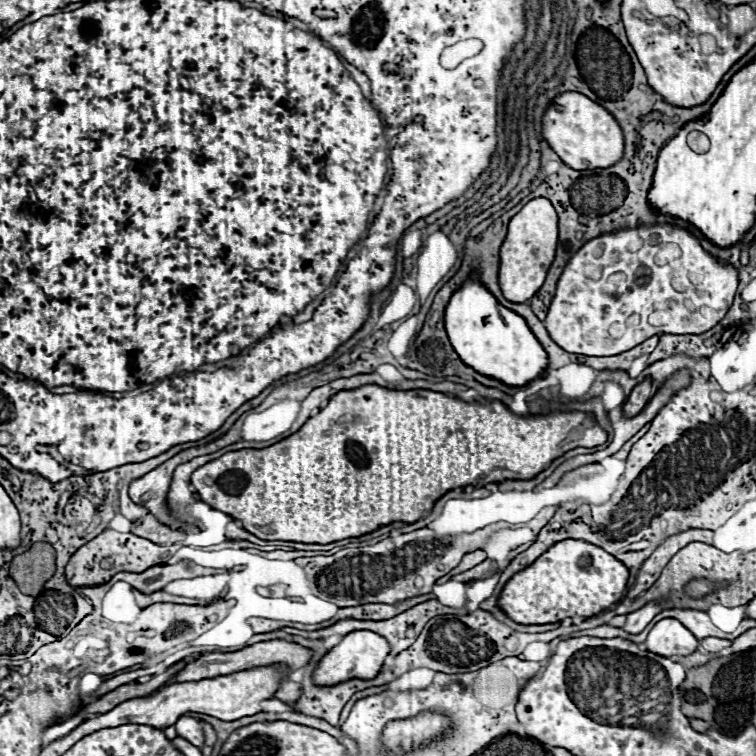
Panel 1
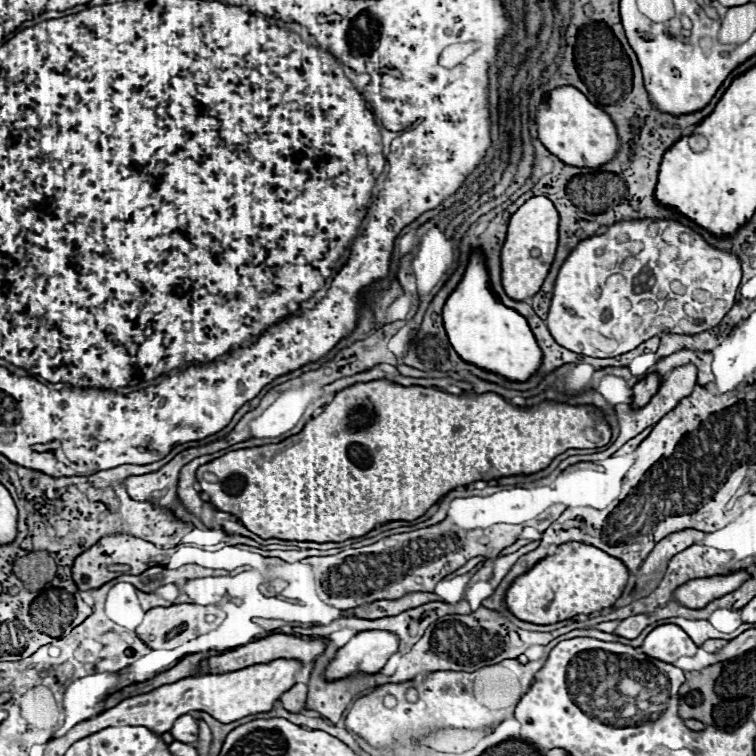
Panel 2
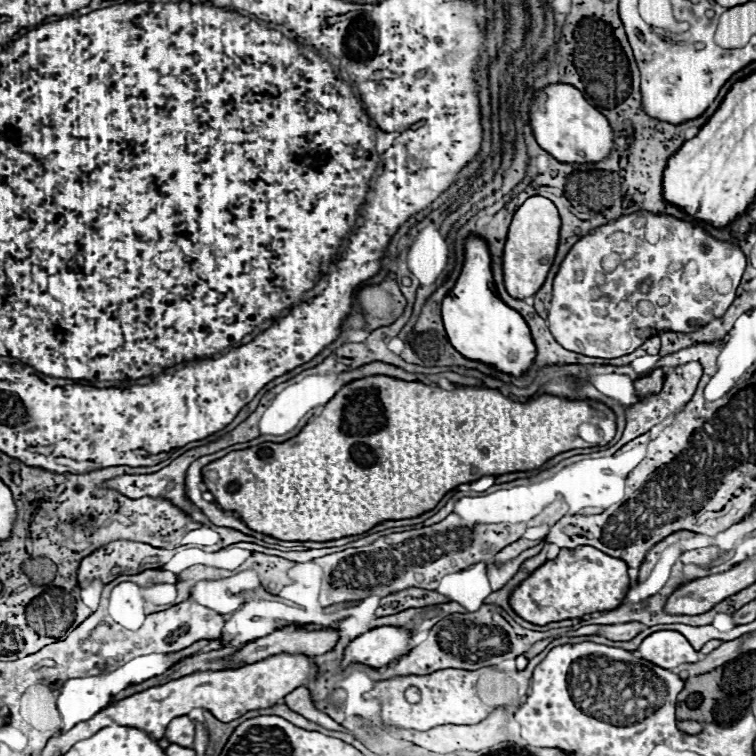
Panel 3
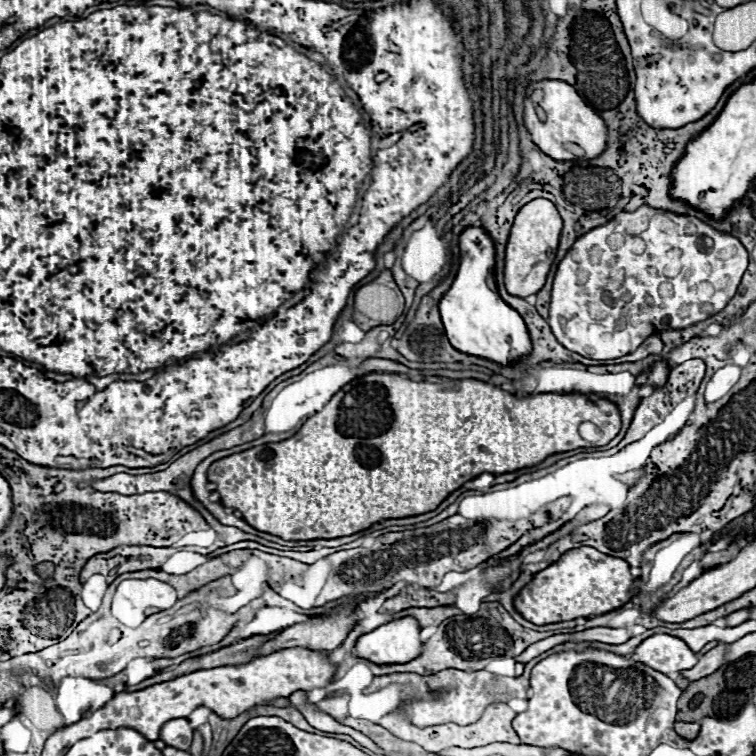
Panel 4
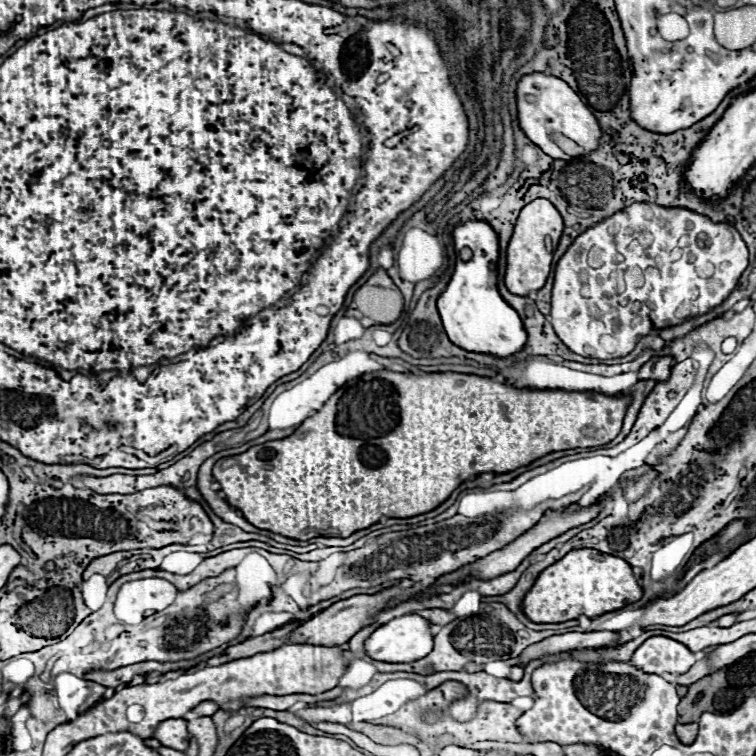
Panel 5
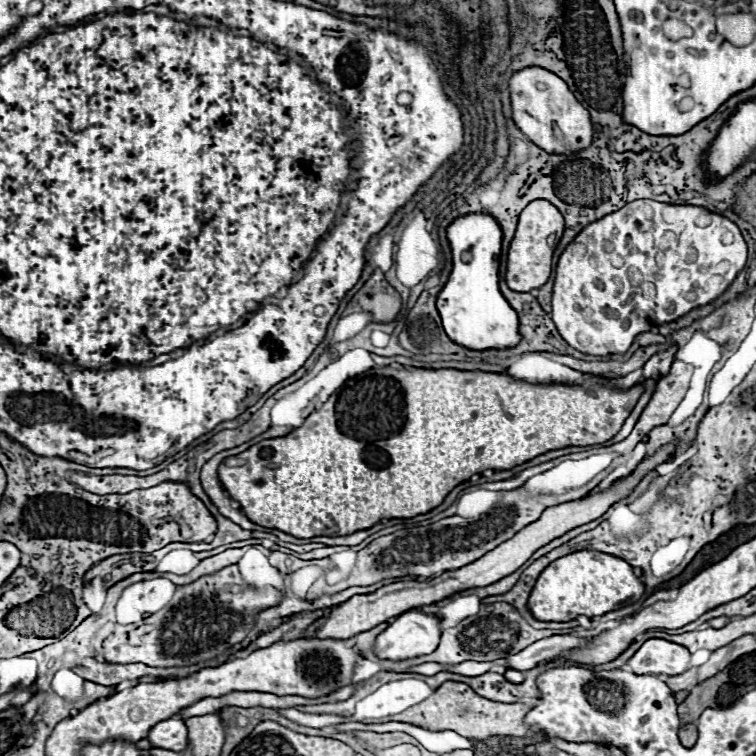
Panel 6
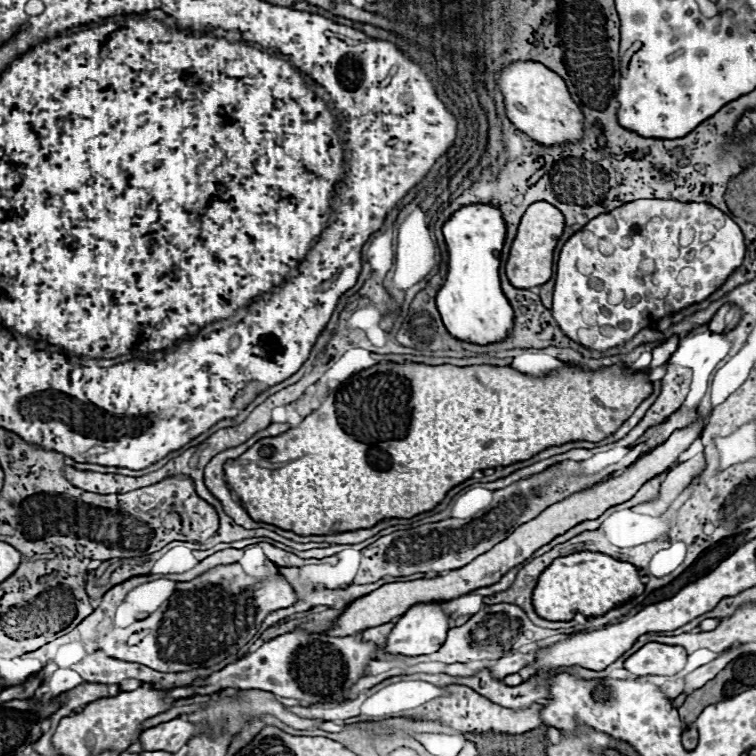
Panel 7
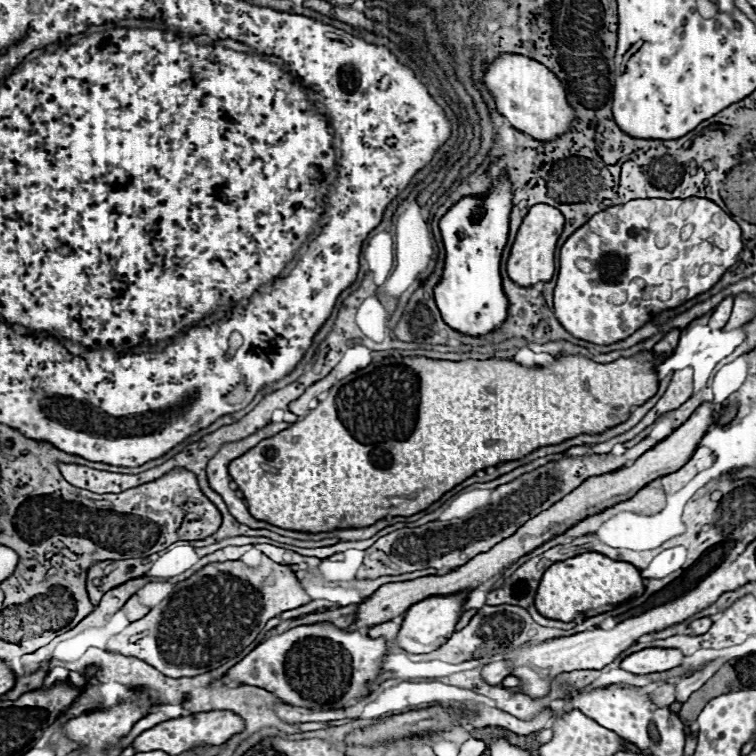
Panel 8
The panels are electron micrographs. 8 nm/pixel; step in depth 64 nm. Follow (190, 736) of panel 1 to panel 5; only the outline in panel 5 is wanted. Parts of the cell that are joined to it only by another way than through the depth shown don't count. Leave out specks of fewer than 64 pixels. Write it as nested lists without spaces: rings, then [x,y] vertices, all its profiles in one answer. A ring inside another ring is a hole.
[[[176,718],[164,720],[154,730],[154,738],[166,748],[174,748],[178,752],[184,752],[188,748],[188,740],[190,740],[190,734],[186,730],[186,720],[180,720],[180,718],[178,720]]]

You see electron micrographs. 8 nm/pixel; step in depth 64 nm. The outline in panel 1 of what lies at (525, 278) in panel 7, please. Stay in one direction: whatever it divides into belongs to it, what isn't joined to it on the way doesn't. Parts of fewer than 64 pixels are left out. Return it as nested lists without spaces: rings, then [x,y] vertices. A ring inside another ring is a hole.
[[[548,198],[530,200],[508,226],[508,236],[500,248],[500,288],[510,302],[530,300],[544,284],[546,272],[554,260],[558,242],[558,216]]]

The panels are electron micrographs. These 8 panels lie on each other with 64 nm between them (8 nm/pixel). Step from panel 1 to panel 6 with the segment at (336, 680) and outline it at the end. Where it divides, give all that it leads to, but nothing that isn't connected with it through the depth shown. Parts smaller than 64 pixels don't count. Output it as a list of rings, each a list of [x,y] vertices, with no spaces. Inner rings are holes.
[[[408,610],[400,614],[378,638],[374,652],[386,660],[418,658],[434,652],[442,636],[442,620],[422,610]]]

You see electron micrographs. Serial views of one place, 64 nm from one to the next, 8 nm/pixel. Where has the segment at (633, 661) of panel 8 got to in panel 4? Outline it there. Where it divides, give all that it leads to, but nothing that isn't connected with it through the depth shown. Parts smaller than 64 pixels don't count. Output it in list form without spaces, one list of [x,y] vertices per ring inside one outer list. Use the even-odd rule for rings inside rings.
[[[654,634],[646,638],[636,648],[634,660],[664,674],[690,670],[698,662],[696,654],[686,646],[686,642],[668,634]]]

